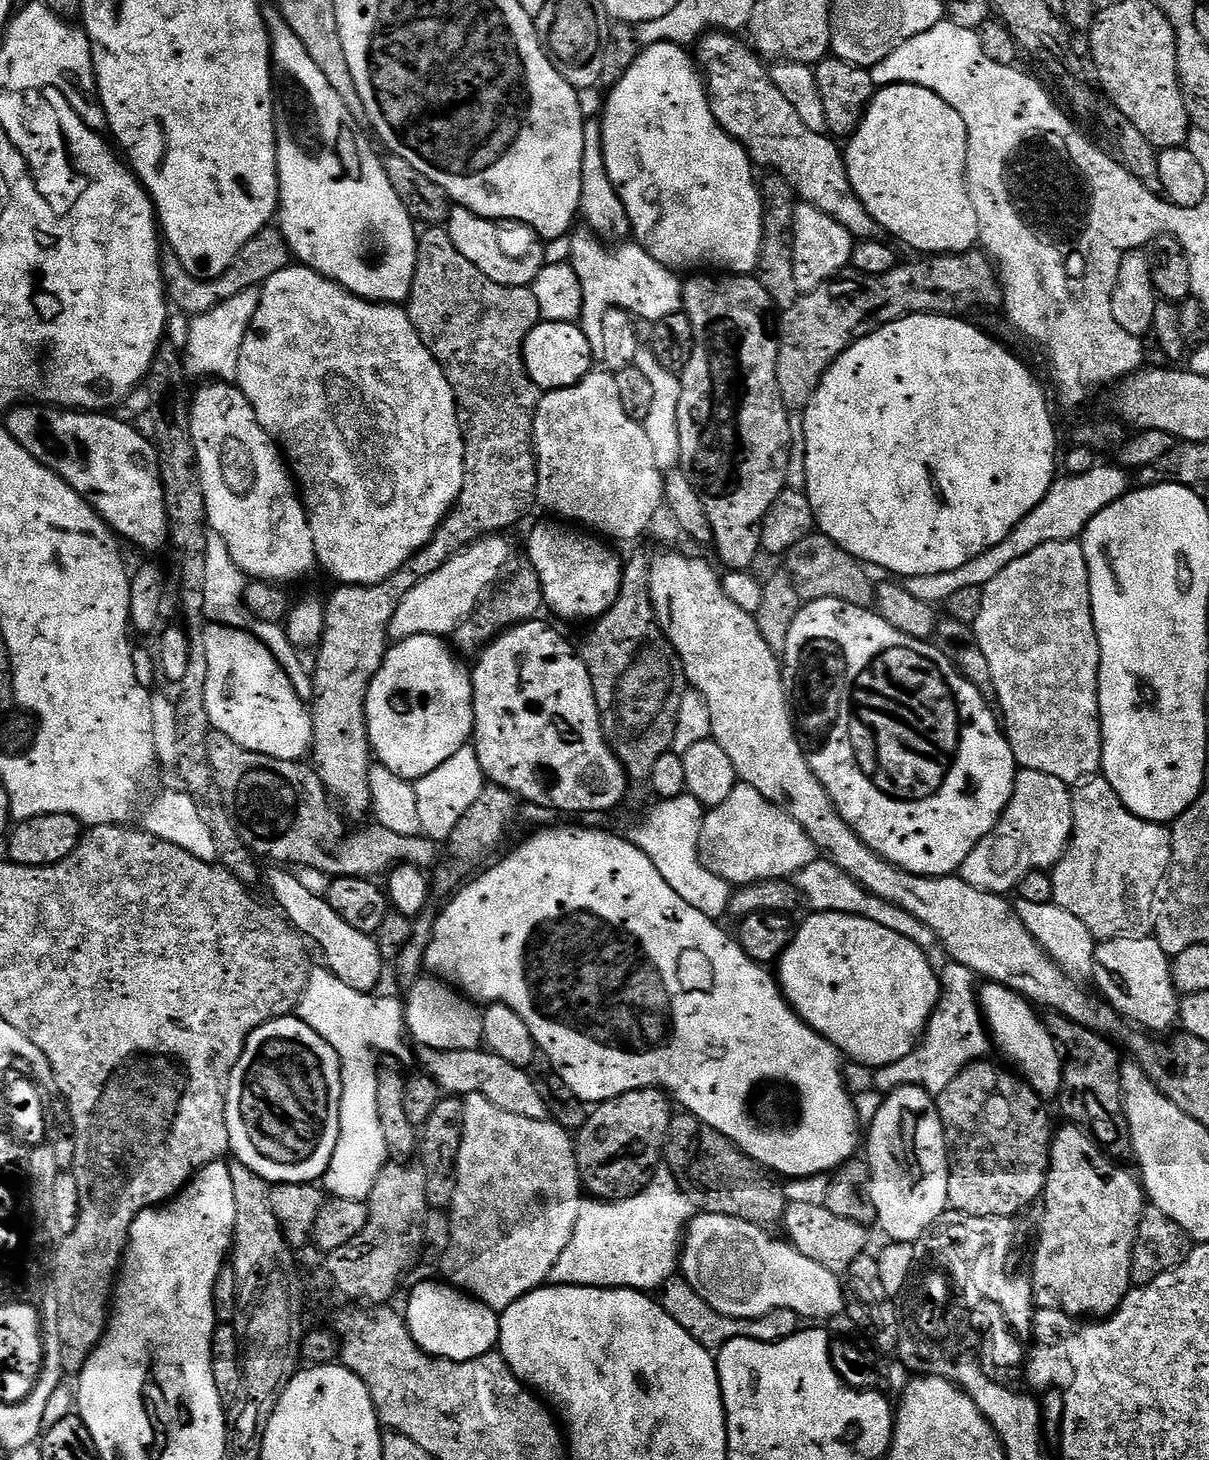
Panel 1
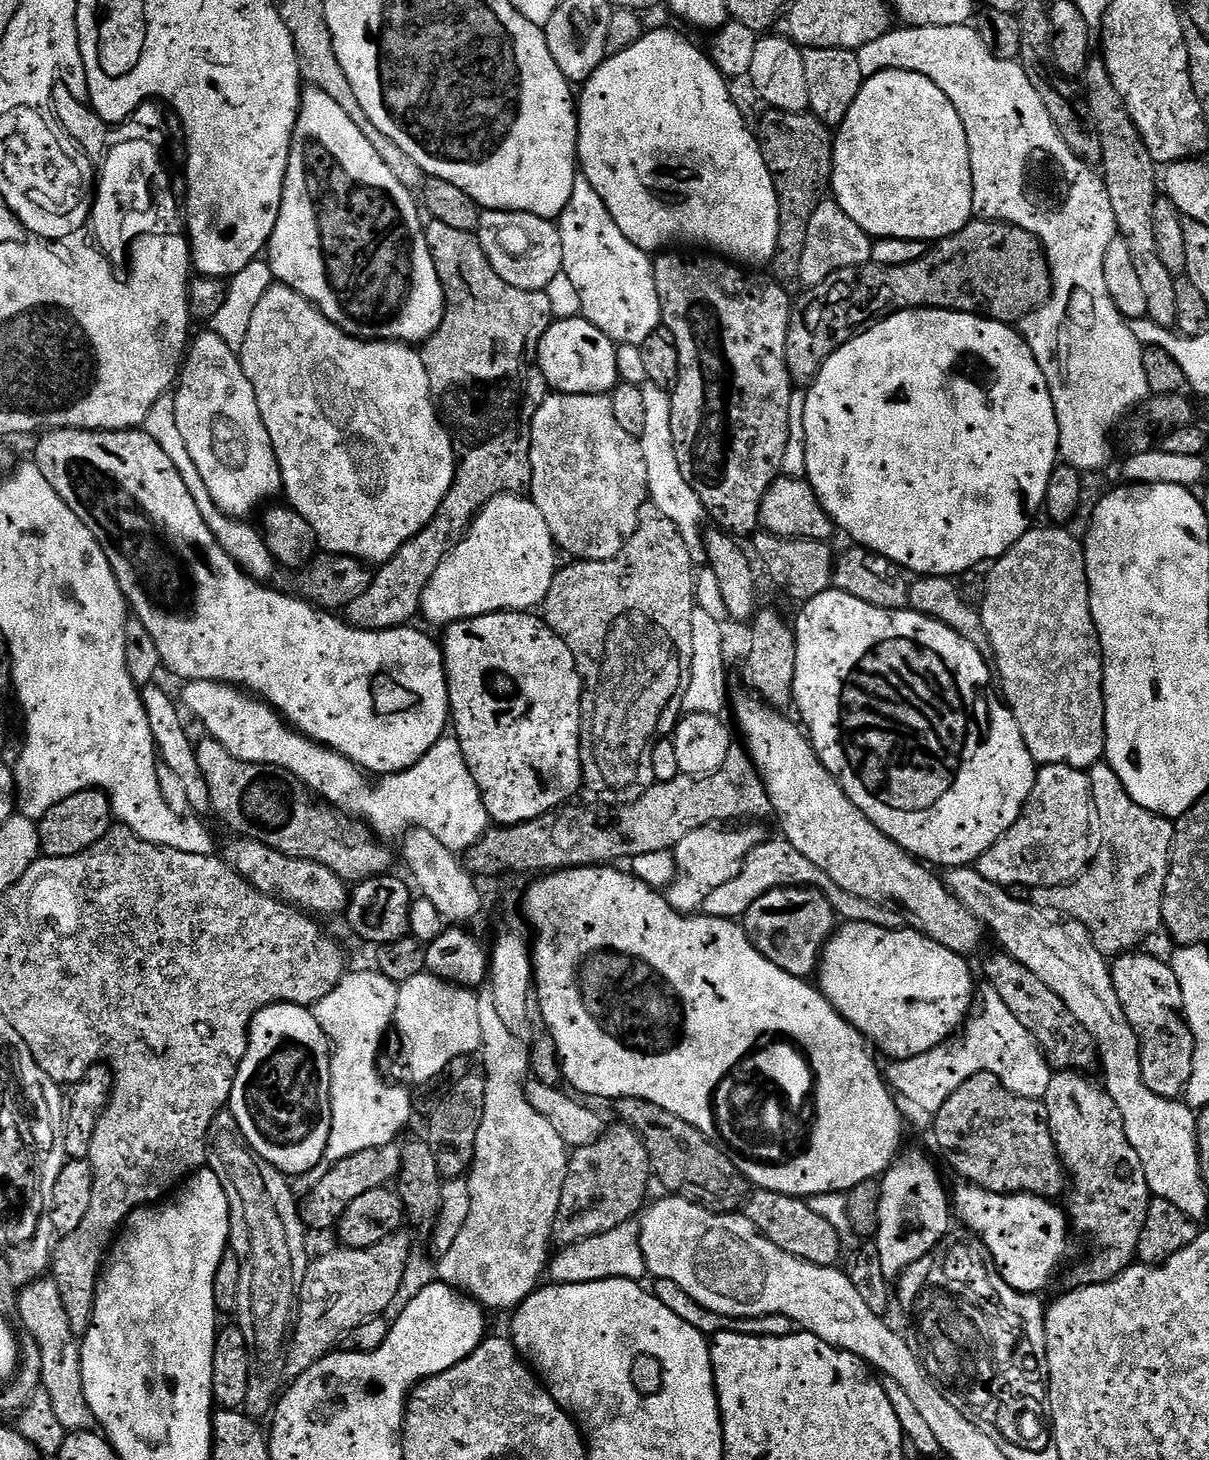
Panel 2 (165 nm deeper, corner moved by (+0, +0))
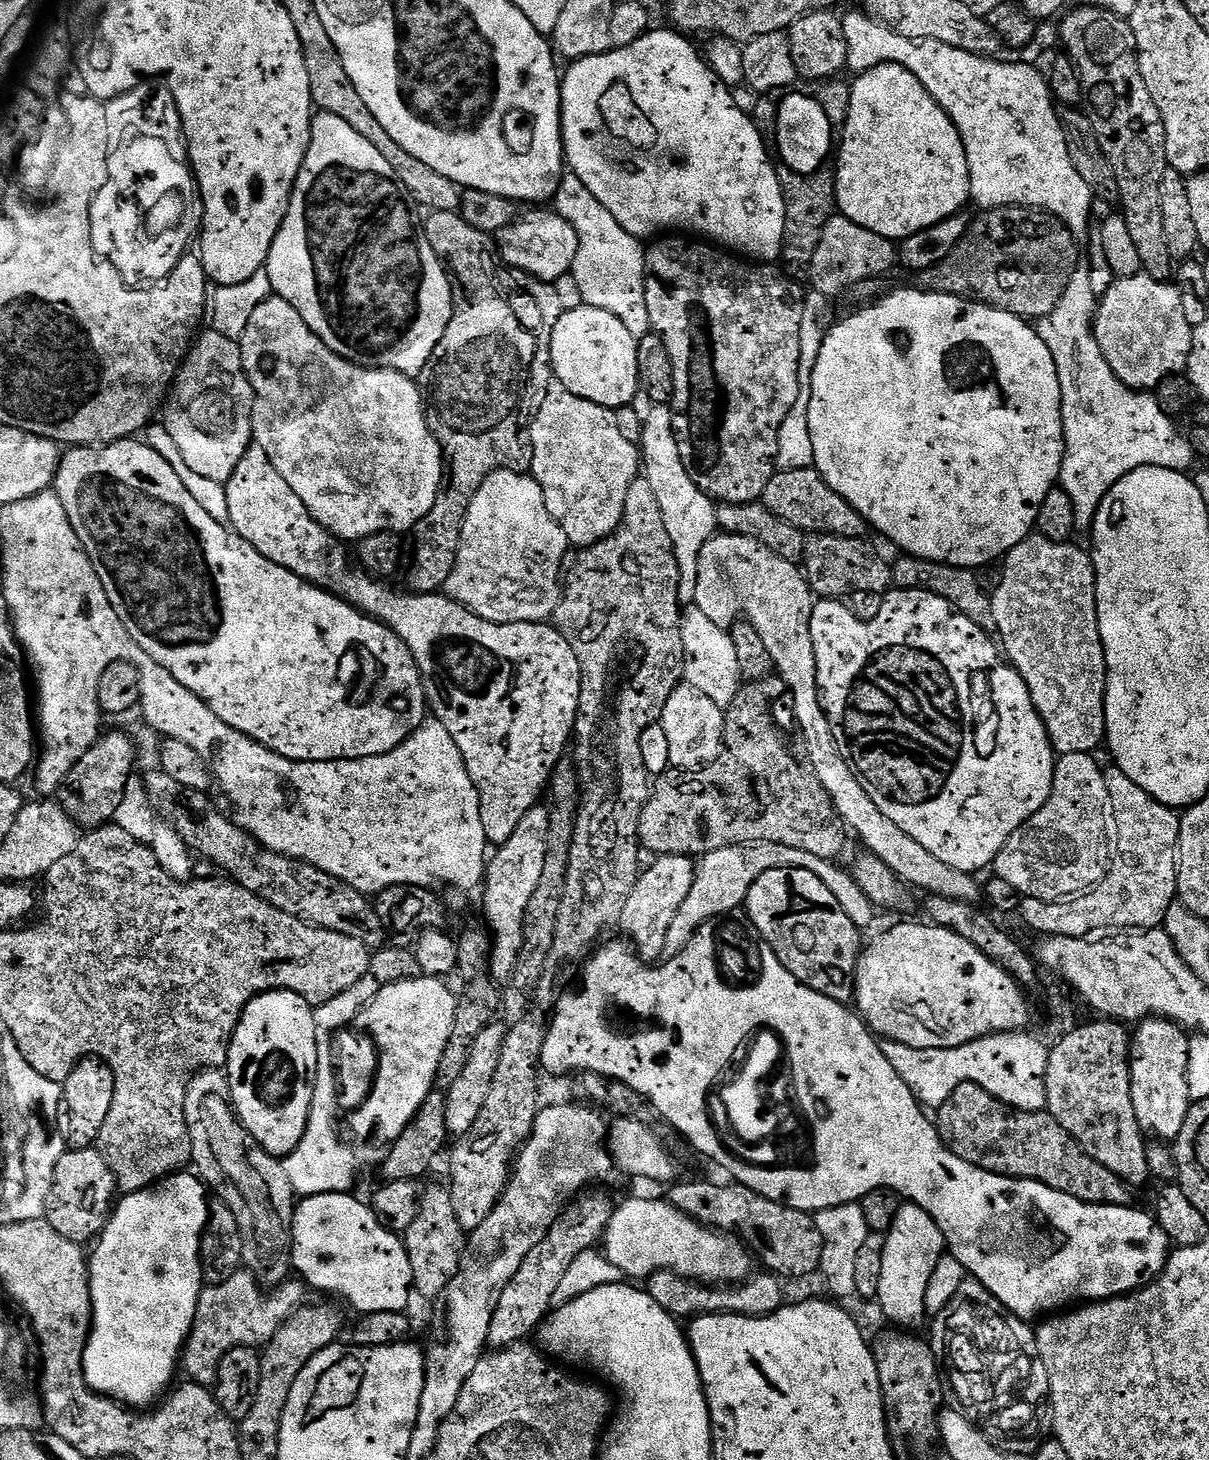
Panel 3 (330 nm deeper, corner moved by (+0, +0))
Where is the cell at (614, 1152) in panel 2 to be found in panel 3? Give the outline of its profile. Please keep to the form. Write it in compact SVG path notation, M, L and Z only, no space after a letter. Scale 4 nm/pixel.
M592 1190L572 1201L561 1212L558 1219L550 1226L550 1230L526 1254L526 1262L518 1266L518 1274L510 1278L510 1286L502 1290L502 1298L498 1302L498 1310L494 1312L494 1322L490 1324L488 1335L489 1345L493 1349L509 1348L529 1339L528 1335L535 1333L546 1317L553 1311L554 1290L562 1283L562 1277L578 1254L596 1248L604 1239L604 1231L612 1218L614 1203L608 1196Z

